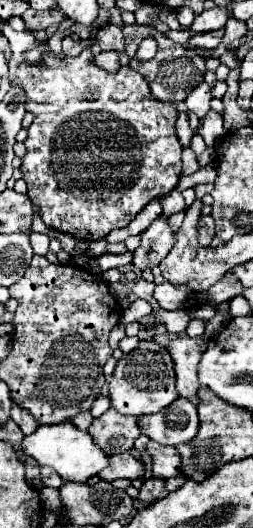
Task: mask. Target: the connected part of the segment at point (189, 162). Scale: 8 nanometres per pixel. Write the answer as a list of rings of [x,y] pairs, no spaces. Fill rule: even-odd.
[[[187,147],[183,149],[183,173],[193,173],[199,169],[199,163],[197,163],[197,155]]]

